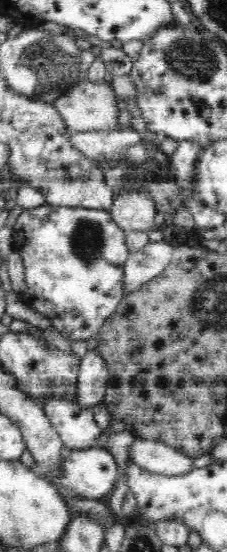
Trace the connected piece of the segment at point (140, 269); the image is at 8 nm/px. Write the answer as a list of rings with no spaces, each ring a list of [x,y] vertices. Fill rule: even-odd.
[[[160,240],[150,241],[139,251],[130,252],[124,267],[122,293],[138,290],[148,281],[159,277],[173,257],[173,248],[165,240]]]

